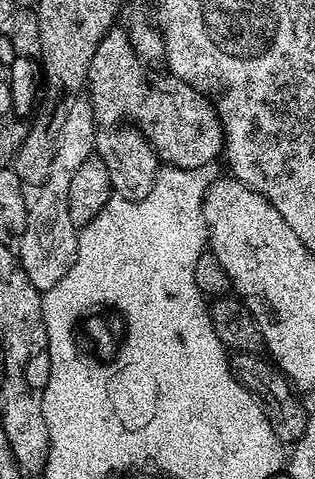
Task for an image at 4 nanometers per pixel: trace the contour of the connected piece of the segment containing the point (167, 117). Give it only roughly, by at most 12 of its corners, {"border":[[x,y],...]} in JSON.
{"border":[[114,25],[89,66],[98,124],[128,120],[162,164],[216,164],[225,134],[194,84],[151,83]]}

